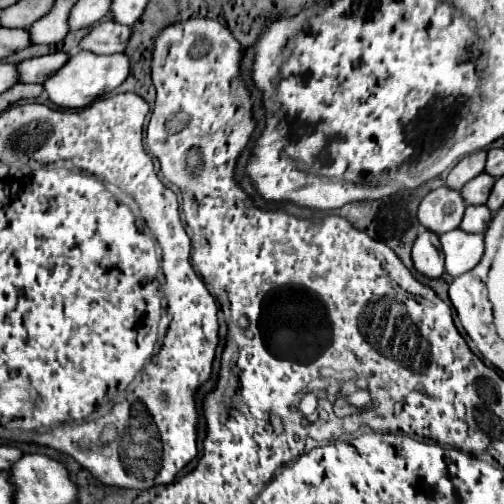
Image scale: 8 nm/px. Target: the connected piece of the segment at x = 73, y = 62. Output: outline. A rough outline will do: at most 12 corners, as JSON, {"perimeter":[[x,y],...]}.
{"perimeter":[[80,51],[44,85],[54,105],[82,109],[124,83],[124,53]]}

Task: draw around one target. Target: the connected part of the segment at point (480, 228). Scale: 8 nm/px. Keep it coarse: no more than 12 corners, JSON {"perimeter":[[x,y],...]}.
{"perimeter":[[486,205],[466,207],[460,229],[484,233],[490,223]]}

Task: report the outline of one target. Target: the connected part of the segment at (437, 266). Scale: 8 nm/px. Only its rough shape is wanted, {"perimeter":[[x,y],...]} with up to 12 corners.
{"perimeter":[[422,231],[412,247],[414,269],[440,279],[444,255],[438,235]]}

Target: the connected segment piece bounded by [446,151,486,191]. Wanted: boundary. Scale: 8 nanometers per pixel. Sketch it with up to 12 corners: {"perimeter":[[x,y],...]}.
{"perimeter":[[486,151],[464,157],[448,175],[446,185],[460,191],[484,171]]}

